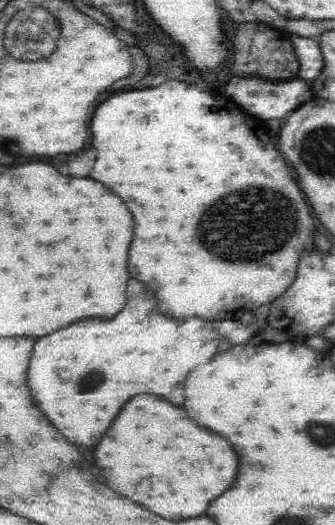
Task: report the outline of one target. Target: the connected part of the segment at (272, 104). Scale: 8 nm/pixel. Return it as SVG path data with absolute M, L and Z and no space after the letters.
M231 77L224 82L223 94L235 101L246 113L266 123L271 118L283 118L295 111L303 111L311 100L311 85L302 78L293 77L285 81L269 81L263 77Z

